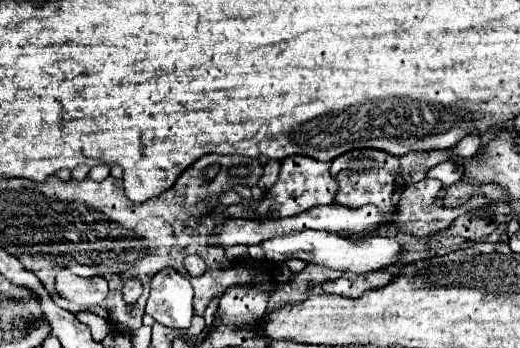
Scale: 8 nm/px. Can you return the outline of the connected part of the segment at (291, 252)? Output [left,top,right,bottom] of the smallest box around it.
[260,231,402,275]

